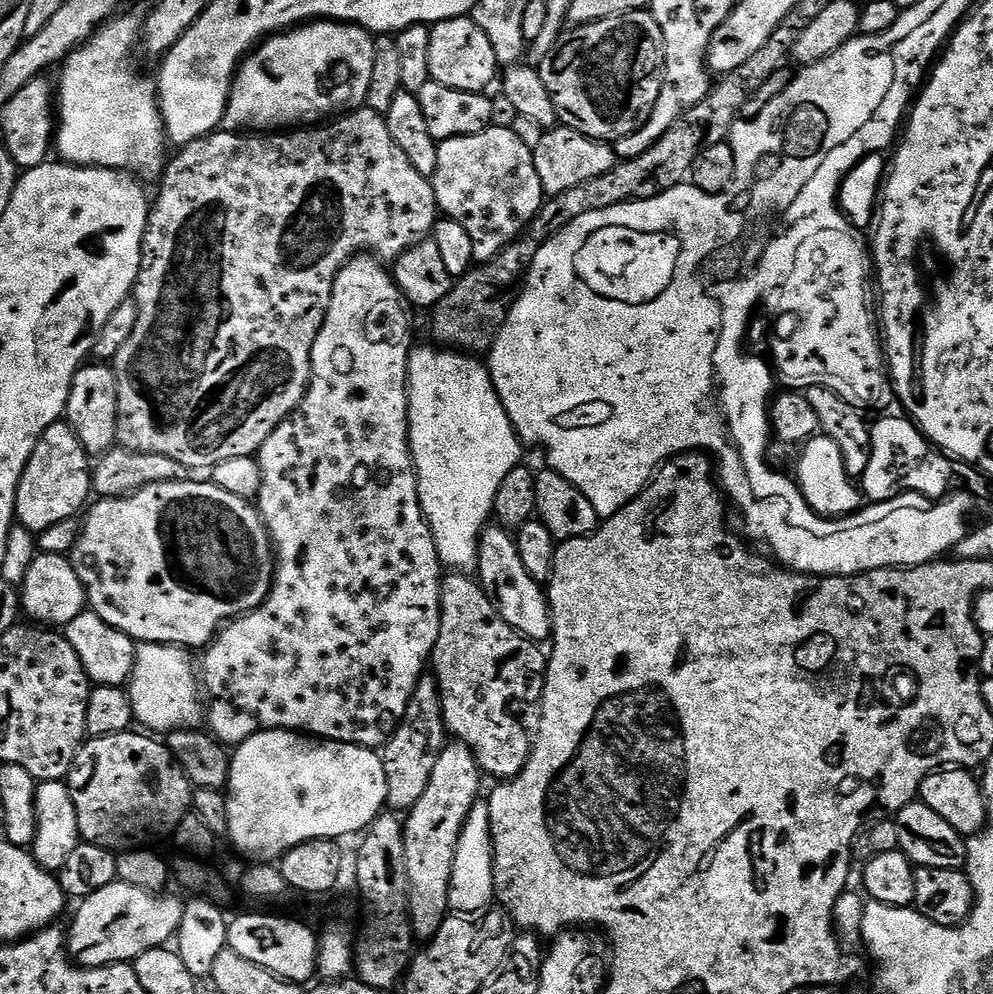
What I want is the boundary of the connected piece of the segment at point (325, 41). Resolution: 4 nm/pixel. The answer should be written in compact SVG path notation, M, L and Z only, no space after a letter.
M314 20L305 22L289 31L267 37L251 54L244 57L236 74L236 79L232 81L232 92L228 96L228 105L224 111L224 122L222 125L225 132L238 132L241 134L272 134L277 130L296 130L301 126L316 126L327 116L331 118L347 114L363 105L368 98L370 90L370 74L374 70L374 50L376 41L373 33L366 28L360 28L356 24L345 24L335 20Z

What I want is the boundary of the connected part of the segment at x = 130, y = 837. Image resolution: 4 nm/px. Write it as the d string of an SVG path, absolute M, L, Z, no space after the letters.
M144 734L141 740L128 739L97 736L81 744L74 758L66 783L74 802L74 810L78 814L81 841L102 844L113 850L124 850L137 842L148 842L144 840L164 836L167 832L169 835L192 807L192 783L176 763L167 743L160 741L159 744L156 741L159 739L148 734Z

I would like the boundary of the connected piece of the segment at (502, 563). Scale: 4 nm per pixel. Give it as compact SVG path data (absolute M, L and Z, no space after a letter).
M489 526L480 535L478 546L478 562L476 563L478 583L484 592L496 602L496 608L506 618L506 622L514 630L518 630L527 640L544 642L552 635L552 612L548 608L548 598L545 589L526 574L526 566L522 566L522 558L518 558L518 546L513 533L507 528Z

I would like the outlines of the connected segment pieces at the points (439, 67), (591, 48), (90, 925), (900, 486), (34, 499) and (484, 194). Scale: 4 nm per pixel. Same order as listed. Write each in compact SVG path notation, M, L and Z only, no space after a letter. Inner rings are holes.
M459 16L458 18L450 18L449 20L440 20L438 23L431 25L430 28L430 74L433 80L437 80L442 86L450 86L454 90L466 90L467 92L484 92L492 84L492 79L497 79L498 68L496 72L496 52L498 52L497 45L490 42L490 38L486 38L486 34L480 27L477 26L476 21L468 16Z
M651 11L627 12L602 22L577 24L560 33L556 45L538 69L554 102L556 119L563 127L586 134L591 140L615 142L634 134L650 118L664 77L664 39Z
M117 882L110 886L102 886L98 894L90 894L79 901L80 909L72 920L72 929L66 932L66 943L69 957L82 968L101 968L107 964L122 964L135 962L146 950L165 947L168 939L175 937L180 931L186 911L185 901L169 894L147 892L138 886L130 886Z
M888 416L871 425L871 458L860 478L861 491L871 503L890 501L902 493L914 491L925 493L926 496L934 498L943 491L944 484L954 480L951 459L933 449L927 437L920 432L911 419L901 417Z
M66 422L50 425L42 434L38 446L34 446L34 454L30 454L30 462L26 462L26 470L22 470L22 478L18 482L16 520L19 527L26 528L33 534L39 534L57 522L76 516L79 508L83 509L89 503L88 496L93 495L92 470L93 465L90 463L88 451L82 446L82 442L78 442L78 434L74 434L71 426Z
M487 128L482 134L450 138L439 141L438 170L430 177L436 195L436 207L447 219L458 222L470 234L474 245L474 261L483 262L494 258L506 245L524 235L528 223L538 214L545 202L538 170L534 170L532 149L510 128Z

